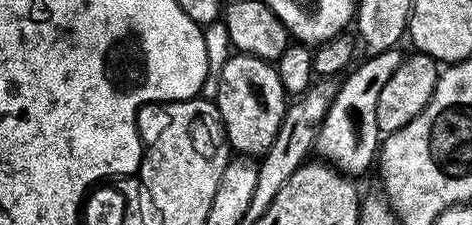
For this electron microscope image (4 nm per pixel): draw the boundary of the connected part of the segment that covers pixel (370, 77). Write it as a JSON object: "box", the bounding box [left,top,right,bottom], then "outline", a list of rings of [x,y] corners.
{"box":[314,48,404,176],"outline":[[[395,48],[386,50],[383,54],[363,57],[363,62],[359,61],[341,79],[343,82],[340,82],[335,89],[334,99],[328,108],[328,116],[324,116],[324,124],[318,129],[318,135],[314,141],[317,157],[347,176],[359,176],[358,174],[364,173],[369,166],[371,169],[375,165],[380,153],[376,100],[380,100],[380,91],[383,90],[384,84],[388,84],[392,72],[400,68],[404,57],[403,51],[400,51],[401,49]]]}

